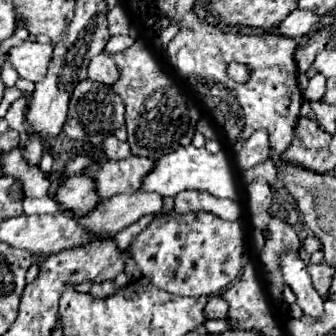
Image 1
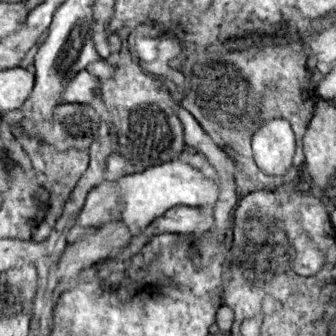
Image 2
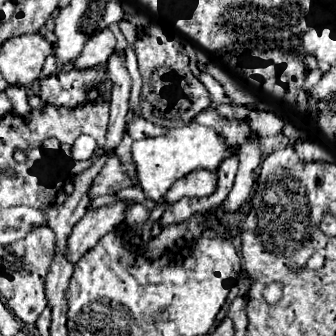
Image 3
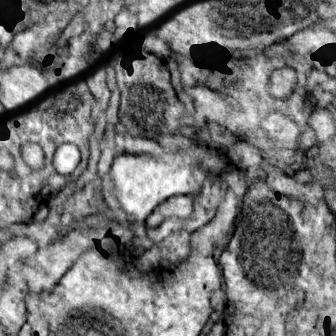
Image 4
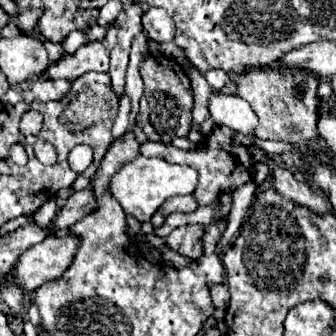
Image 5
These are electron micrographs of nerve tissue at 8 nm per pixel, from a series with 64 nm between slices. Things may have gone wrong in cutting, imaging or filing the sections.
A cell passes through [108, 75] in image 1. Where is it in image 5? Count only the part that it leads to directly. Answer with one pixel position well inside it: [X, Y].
[92, 57]

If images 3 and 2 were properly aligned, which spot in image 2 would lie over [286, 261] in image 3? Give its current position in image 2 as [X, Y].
[266, 297]

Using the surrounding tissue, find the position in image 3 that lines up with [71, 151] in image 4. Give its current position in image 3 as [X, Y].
[90, 141]

